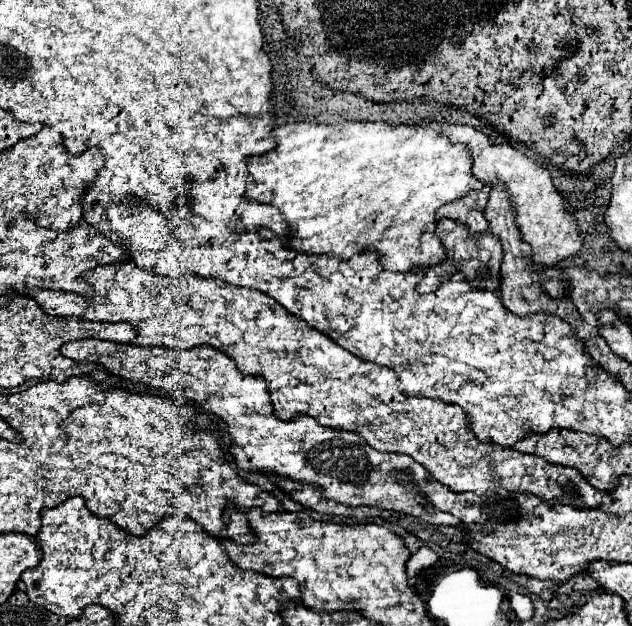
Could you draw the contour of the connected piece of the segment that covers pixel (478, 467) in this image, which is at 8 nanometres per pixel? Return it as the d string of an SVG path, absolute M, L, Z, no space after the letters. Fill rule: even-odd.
M132 260L122 264L98 266L88 270L86 280L94 286L96 298L84 300L78 294L64 294L56 290L40 288L22 288L28 292L50 316L74 316L94 322L130 322L138 330L134 344L138 346L170 346L186 350L198 344L208 344L224 352L236 362L236 368L244 374L260 374L268 380L268 392L272 396L274 412L280 420L290 420L294 414L308 414L316 418L322 426L342 428L358 432L372 448L380 452L402 452L420 462L426 470L432 472L434 480L448 486L454 492L478 492L484 494L494 488L506 488L510 492L532 492L542 500L558 498L562 504L572 504L574 508L594 508L602 504L604 492L598 492L588 480L570 466L550 464L544 458L522 454L512 448L498 448L498 444L484 444L466 428L466 414L458 404L446 404L434 398L412 398L398 390L396 372L370 364L344 348L340 348L330 336L310 328L302 318L286 312L274 298L250 290L247 287L224 284L214 278L204 278L198 274L180 274L180 276L158 276L138 268ZM262 306L268 306L264 312Z

